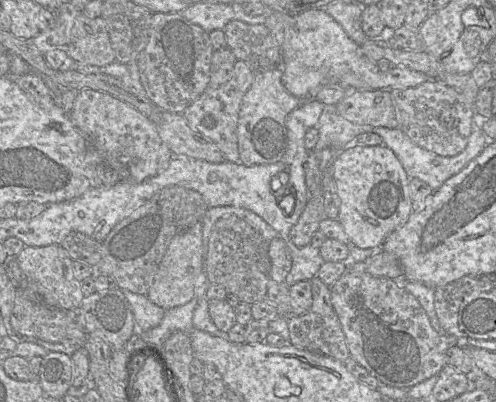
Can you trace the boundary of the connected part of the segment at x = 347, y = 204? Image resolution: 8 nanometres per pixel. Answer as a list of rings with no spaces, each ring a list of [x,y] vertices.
[[[350,143],[338,153],[332,163],[332,175],[340,198],[338,221],[349,239],[362,249],[381,249],[386,237],[403,226],[412,213],[409,176],[395,153],[383,145],[357,145]]]

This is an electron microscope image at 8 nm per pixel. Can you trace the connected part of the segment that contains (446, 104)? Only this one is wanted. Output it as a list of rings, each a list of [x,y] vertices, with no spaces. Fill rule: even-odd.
[[[427,80],[416,87],[392,89],[391,95],[398,128],[415,144],[445,157],[456,156],[466,148],[475,108],[455,89],[438,80]]]

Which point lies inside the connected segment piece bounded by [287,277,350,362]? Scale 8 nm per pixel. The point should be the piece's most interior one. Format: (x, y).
(319, 330)

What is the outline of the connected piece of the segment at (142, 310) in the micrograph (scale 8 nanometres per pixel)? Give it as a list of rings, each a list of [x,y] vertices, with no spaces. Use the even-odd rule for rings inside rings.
[[[121,290],[126,297],[135,320],[135,333],[150,330],[161,322],[165,310],[147,297],[147,295],[137,294],[128,290]]]

